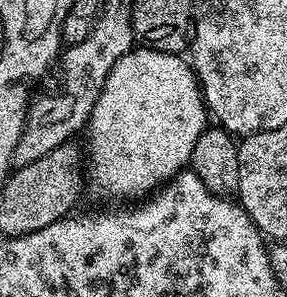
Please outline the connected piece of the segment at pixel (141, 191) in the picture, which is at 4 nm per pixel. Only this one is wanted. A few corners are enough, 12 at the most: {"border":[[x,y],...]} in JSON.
{"border":[[133,47],[86,123],[86,180],[146,198],[209,110],[180,54]]}

